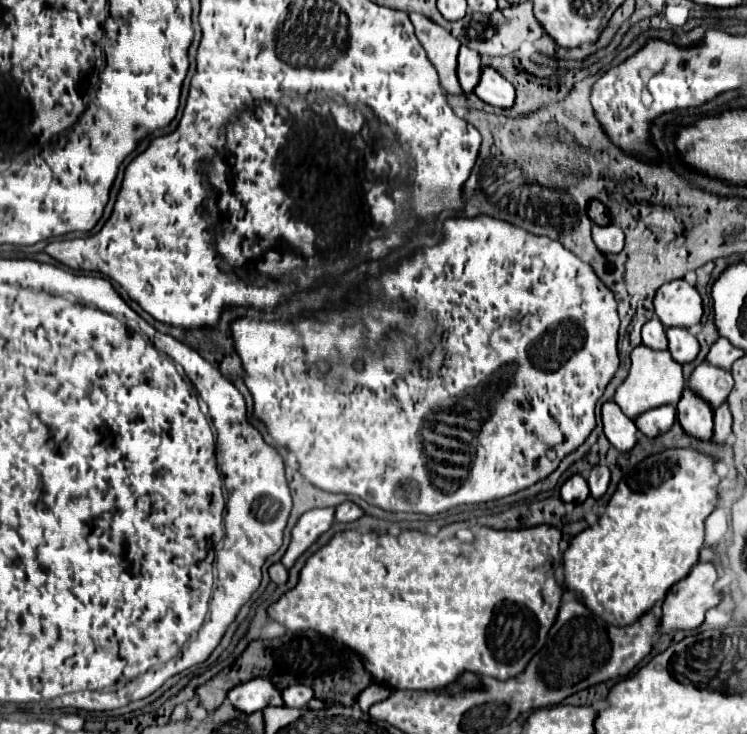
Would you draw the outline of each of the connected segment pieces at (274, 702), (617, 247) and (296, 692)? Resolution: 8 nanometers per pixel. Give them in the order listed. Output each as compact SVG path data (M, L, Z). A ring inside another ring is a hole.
M267 676L239 684L229 692L227 698L237 710L247 714L263 710L267 706L283 706L281 692L275 688L275 684Z
M615 224L593 226L593 242L605 254L619 254L623 250L623 230Z
M289 686L287 690L283 690L283 700L289 708L305 708L311 698L315 698L315 694L309 686Z

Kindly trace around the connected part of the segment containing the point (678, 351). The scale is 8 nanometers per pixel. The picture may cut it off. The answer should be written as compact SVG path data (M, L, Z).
M667 328L667 338L669 338L669 352L673 360L679 364L693 362L699 354L699 342L695 336L689 334L687 328Z

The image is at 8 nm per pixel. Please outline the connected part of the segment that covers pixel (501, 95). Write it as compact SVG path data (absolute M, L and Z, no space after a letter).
M485 68L481 74L481 80L475 88L475 94L495 108L511 108L515 104L515 88L511 82L507 82L499 72L493 68Z

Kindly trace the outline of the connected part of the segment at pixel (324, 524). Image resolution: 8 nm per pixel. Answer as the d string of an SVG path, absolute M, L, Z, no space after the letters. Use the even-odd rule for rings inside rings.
M335 508L309 510L309 512L305 512L305 514L299 518L297 526L295 526L293 532L291 532L291 544L289 544L289 548L287 548L287 552L285 552L283 560L281 560L285 568L291 568L291 566L297 562L297 558L299 558L313 542L317 542L317 538L319 538L321 534L325 534L325 532L331 528L331 524L335 522L333 512L335 512Z

